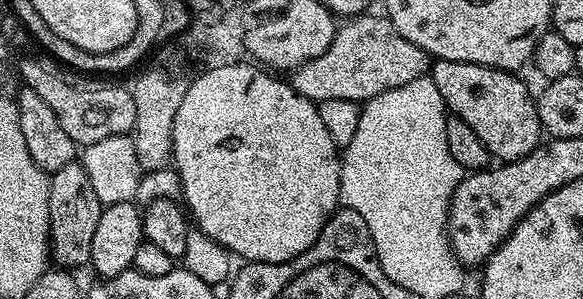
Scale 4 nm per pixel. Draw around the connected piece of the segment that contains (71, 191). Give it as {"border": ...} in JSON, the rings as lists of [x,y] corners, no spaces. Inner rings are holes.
{"border":[[[80,163],[60,167],[50,177],[48,191],[48,215],[50,216],[50,255],[55,266],[66,271],[78,271],[81,265],[90,265],[92,235],[96,235],[96,223],[100,223],[103,203],[97,198],[96,190],[88,172]]]}

